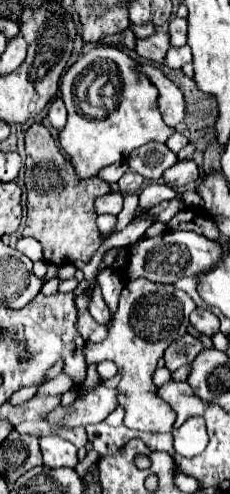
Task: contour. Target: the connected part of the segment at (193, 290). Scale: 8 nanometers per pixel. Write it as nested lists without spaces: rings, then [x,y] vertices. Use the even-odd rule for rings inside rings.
[[[181,278],[175,286],[177,286],[177,288],[181,288],[183,292],[187,292],[199,308],[205,308],[205,302],[199,298],[199,294],[197,294],[197,282],[195,282],[193,278]]]

